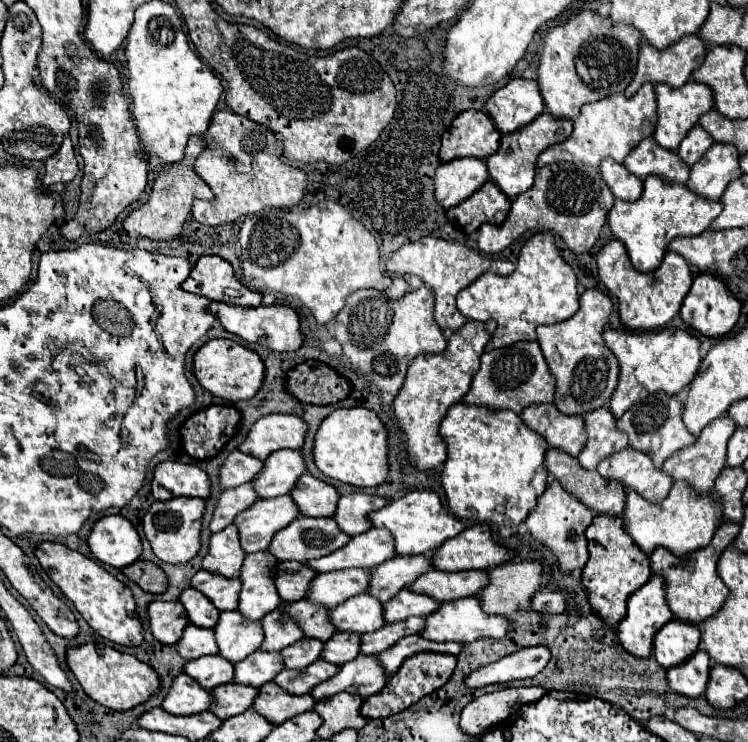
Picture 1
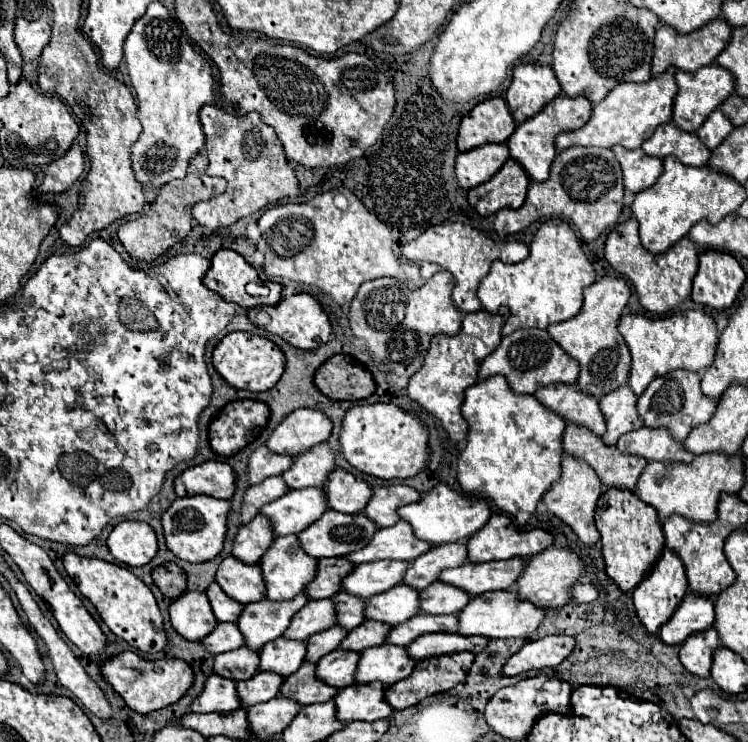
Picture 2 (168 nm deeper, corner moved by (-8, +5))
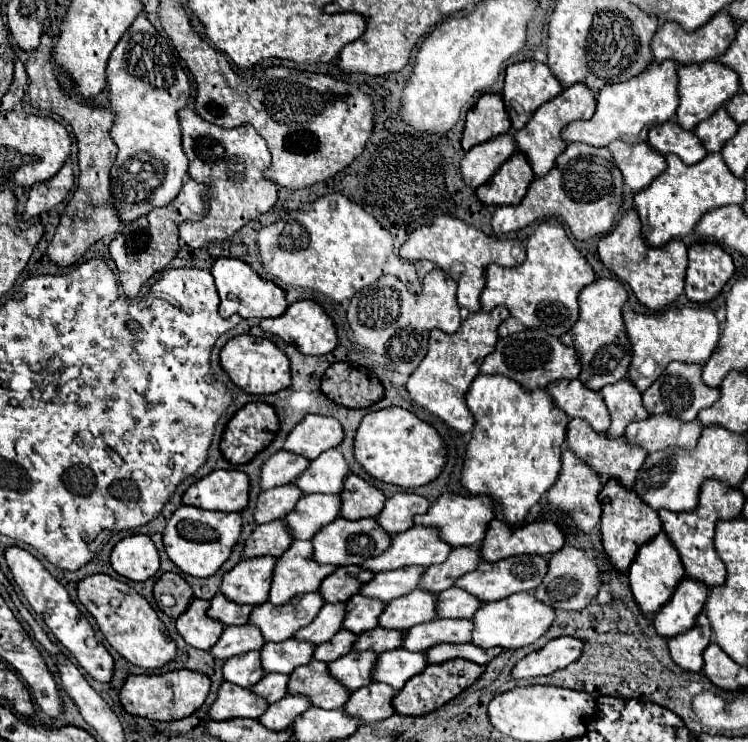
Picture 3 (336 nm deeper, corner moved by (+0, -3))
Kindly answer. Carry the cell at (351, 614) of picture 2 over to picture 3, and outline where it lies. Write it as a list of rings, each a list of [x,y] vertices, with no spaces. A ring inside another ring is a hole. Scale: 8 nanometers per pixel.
[[[353,595],[345,605],[347,605],[347,615],[343,619],[343,629],[359,635],[367,629],[377,627],[377,617],[383,611],[385,603],[363,595]]]

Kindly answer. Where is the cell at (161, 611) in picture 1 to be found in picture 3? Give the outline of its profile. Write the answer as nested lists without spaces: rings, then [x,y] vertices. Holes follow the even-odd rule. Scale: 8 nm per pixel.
[[[193,599],[187,611],[175,619],[177,633],[195,649],[211,649],[223,631],[223,625],[219,625],[219,621],[211,621],[205,611],[207,601]]]

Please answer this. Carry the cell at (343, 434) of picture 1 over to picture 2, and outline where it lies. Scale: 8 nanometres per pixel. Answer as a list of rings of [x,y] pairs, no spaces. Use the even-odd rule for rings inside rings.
[[[373,403],[349,409],[341,429],[341,447],[345,459],[355,469],[387,481],[413,477],[429,463],[427,425],[415,413],[393,403]]]

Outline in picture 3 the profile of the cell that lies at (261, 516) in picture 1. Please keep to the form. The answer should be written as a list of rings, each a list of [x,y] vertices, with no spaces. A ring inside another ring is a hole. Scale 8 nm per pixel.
[[[303,495],[283,521],[293,539],[311,539],[323,525],[339,517],[337,495]]]

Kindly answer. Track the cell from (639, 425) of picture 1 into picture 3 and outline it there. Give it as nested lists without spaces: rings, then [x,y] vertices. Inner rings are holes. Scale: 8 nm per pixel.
[[[671,363],[661,377],[643,393],[643,407],[649,415],[673,415],[683,423],[695,421],[697,413],[705,407],[715,405],[719,399],[719,389],[707,389],[701,381],[701,367],[699,365],[687,365],[687,363]]]

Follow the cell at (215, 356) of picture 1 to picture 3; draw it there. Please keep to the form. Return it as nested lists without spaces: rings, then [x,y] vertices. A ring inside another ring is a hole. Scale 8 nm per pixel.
[[[239,335],[225,343],[221,349],[221,367],[229,379],[249,395],[267,395],[277,393],[289,385],[289,359],[281,349],[277,349],[269,339]]]

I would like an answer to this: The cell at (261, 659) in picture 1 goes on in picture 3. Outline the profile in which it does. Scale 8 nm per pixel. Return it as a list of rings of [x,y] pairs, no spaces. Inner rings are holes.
[[[287,639],[281,643],[265,643],[261,649],[261,665],[265,673],[289,675],[295,667],[307,665],[311,661],[315,645],[305,641]]]

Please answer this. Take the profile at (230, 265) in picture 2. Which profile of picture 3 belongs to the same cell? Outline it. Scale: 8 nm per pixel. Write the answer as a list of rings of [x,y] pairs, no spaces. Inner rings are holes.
[[[219,257],[211,267],[211,275],[215,277],[215,285],[221,297],[221,305],[219,305],[221,317],[231,317],[237,313],[243,319],[251,319],[251,317],[265,319],[265,317],[279,317],[287,309],[285,291],[271,281],[263,281],[245,261],[231,259],[231,257]]]

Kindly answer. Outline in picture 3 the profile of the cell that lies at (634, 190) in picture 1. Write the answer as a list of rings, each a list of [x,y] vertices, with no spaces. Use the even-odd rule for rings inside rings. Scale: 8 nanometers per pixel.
[[[615,141],[607,149],[611,151],[625,185],[635,193],[649,187],[667,165],[665,157],[659,157],[659,153],[651,153],[651,149],[647,149],[647,143],[627,145],[623,141]]]

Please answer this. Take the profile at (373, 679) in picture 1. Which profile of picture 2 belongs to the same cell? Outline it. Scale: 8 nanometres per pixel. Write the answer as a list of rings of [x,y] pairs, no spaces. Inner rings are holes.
[[[391,643],[369,647],[363,651],[359,667],[357,667],[357,681],[371,683],[383,681],[385,685],[393,685],[405,677],[409,677],[415,669],[417,661],[411,659],[407,647],[397,647]]]

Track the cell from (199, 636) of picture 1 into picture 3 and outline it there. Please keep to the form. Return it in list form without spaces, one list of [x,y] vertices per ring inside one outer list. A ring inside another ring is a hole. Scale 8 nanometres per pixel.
[[[243,625],[243,627],[225,627],[217,645],[211,649],[211,655],[215,659],[229,659],[233,655],[243,655],[253,649],[263,647],[263,637],[259,629],[253,625]]]

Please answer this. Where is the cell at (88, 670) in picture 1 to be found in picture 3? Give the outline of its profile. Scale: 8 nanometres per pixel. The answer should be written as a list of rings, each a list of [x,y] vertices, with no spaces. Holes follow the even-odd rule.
[[[183,669],[169,671],[165,675],[127,675],[119,691],[119,701],[129,715],[159,719],[159,721],[175,721],[199,709],[199,705],[203,705],[209,693],[209,687],[211,687],[209,677]]]

